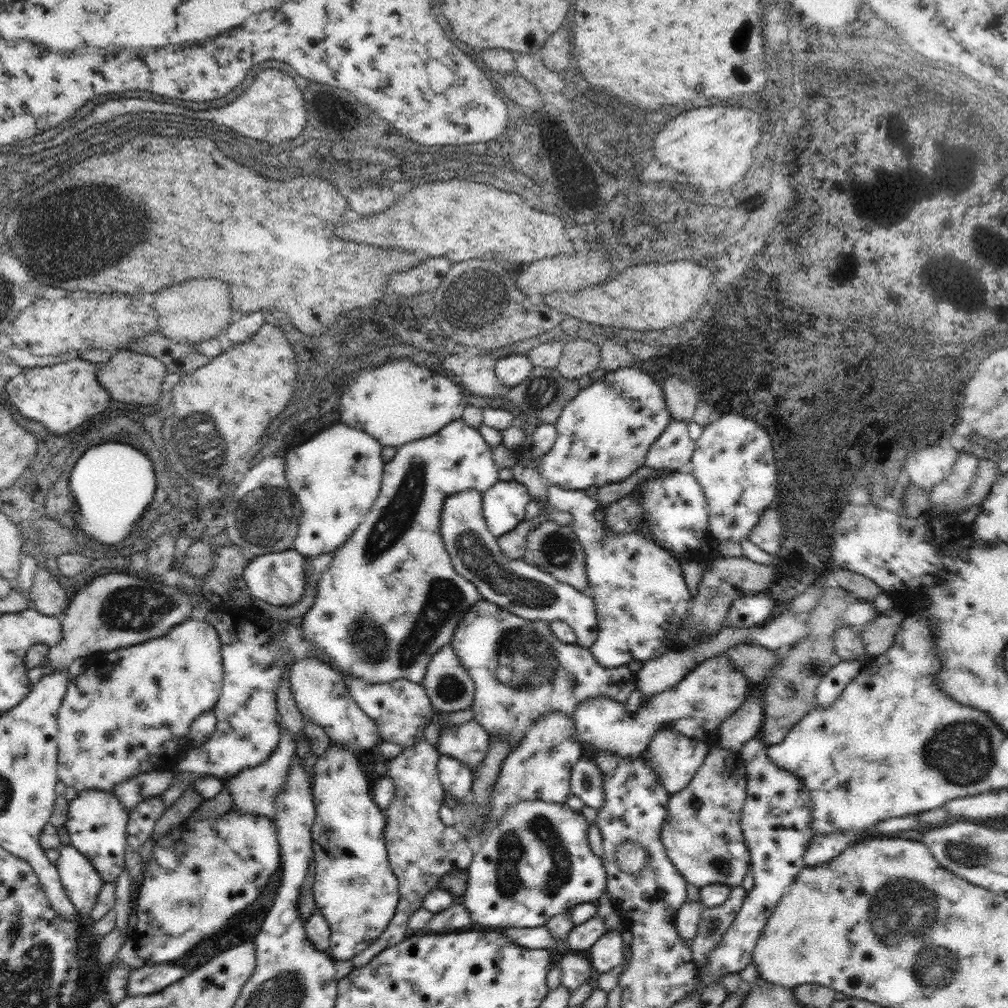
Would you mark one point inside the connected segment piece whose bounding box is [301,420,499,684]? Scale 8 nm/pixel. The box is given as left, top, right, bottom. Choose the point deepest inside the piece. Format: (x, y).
(390, 600)

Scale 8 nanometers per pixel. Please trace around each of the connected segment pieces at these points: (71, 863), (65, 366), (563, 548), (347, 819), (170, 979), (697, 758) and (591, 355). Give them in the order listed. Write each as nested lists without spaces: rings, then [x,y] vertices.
[[[65,844],[59,846],[59,860],[57,860],[57,872],[61,878],[61,886],[65,888],[67,898],[77,910],[77,918],[83,924],[83,928],[91,928],[93,920],[89,918],[89,912],[95,904],[95,898],[99,894],[99,888],[105,884],[99,876],[99,872],[93,868],[93,864],[83,856],[75,846]]]
[[[67,360],[55,366],[23,368],[19,376],[7,382],[7,396],[21,416],[41,422],[53,434],[65,434],[95,414],[103,412],[109,404],[109,392],[97,384],[95,366],[85,360]]]
[[[541,522],[541,526],[531,528],[527,534],[527,548],[525,548],[525,556],[523,560],[531,566],[541,568],[543,572],[551,574],[557,582],[561,584],[569,584],[575,590],[583,592],[587,588],[587,574],[585,574],[585,552],[579,546],[573,528],[567,526],[557,526],[555,522]]]
[[[329,748],[317,762],[315,762],[315,782],[313,782],[313,802],[315,802],[315,822],[313,822],[313,828],[311,828],[311,848],[313,848],[313,858],[317,860],[317,866],[315,866],[315,880],[313,880],[313,898],[315,898],[315,904],[317,904],[317,912],[325,916],[329,928],[331,928],[331,942],[329,942],[329,950],[331,950],[331,958],[341,962],[341,960],[351,960],[357,952],[363,952],[375,938],[379,938],[383,934],[383,930],[387,928],[389,920],[395,916],[395,910],[397,910],[397,902],[399,902],[399,882],[397,882],[397,876],[393,874],[393,870],[389,868],[389,860],[387,860],[387,848],[385,848],[385,838],[383,838],[383,832],[385,832],[385,820],[383,820],[383,814],[381,814],[381,808],[371,800],[371,784],[367,782],[367,778],[363,776],[357,760],[353,758],[353,752],[349,750],[335,750],[335,748]]]
[[[145,964],[139,970],[133,970],[129,974],[129,984],[127,984],[127,994],[149,994],[157,992],[163,986],[173,984],[183,976],[183,968],[179,966],[169,966],[169,964]]]
[[[663,726],[649,740],[647,748],[641,754],[641,760],[655,772],[655,776],[659,780],[659,786],[665,788],[669,794],[675,794],[689,784],[689,780],[695,776],[695,772],[703,764],[703,758],[707,756],[707,752],[709,752],[707,744],[689,740],[689,736],[685,736],[681,732],[675,732],[671,726]]]
[[[571,340],[563,346],[563,354],[555,370],[565,380],[579,380],[581,376],[589,376],[599,368],[601,348],[587,340]]]

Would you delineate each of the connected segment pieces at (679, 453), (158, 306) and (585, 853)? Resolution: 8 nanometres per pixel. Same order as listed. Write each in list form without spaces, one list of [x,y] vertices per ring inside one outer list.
[[[669,422],[667,428],[661,432],[655,444],[651,444],[647,452],[645,466],[657,470],[675,472],[687,462],[691,462],[695,450],[695,442],[687,436],[687,424],[685,422]]]
[[[191,280],[165,288],[155,296],[153,308],[159,318],[159,332],[167,340],[179,344],[199,344],[217,338],[221,330],[229,328],[233,314],[233,308],[229,306],[229,290],[217,280]]]
[[[523,798],[509,802],[499,820],[491,822],[491,828],[487,828],[487,836],[473,846],[473,858],[467,868],[467,890],[461,902],[471,922],[491,930],[537,928],[545,926],[547,920],[567,908],[599,900],[601,892],[607,888],[607,874],[603,860],[589,852],[587,830],[589,824],[585,818],[567,804],[547,804]]]

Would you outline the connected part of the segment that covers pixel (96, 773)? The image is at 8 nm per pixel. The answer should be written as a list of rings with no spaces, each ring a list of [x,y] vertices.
[[[183,620],[179,624],[175,624],[165,636],[159,636],[155,640],[147,640],[141,644],[133,644],[127,648],[117,648],[109,654],[103,654],[103,660],[99,660],[99,664],[91,664],[91,670],[97,672],[97,676],[101,674],[101,680],[91,680],[95,676],[87,674],[87,668],[83,674],[75,676],[73,680],[67,682],[67,690],[65,690],[65,698],[61,700],[61,706],[57,710],[57,778],[59,782],[63,782],[67,788],[73,788],[77,794],[87,792],[87,790],[103,790],[103,792],[113,792],[117,784],[133,778],[133,776],[141,776],[147,772],[155,772],[155,770],[165,770],[165,768],[173,768],[179,760],[183,760],[185,756],[185,738],[189,732],[191,722],[201,716],[203,712],[213,712],[213,706],[219,698],[221,692],[221,682],[223,682],[223,662],[221,662],[221,642],[219,642],[219,634],[215,632],[215,628],[211,624],[205,622],[197,622],[197,620]]]

